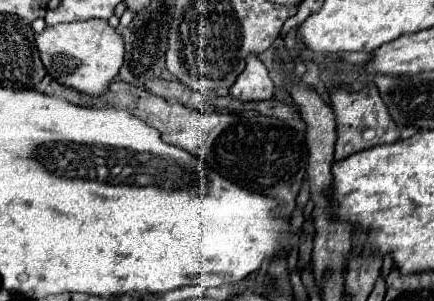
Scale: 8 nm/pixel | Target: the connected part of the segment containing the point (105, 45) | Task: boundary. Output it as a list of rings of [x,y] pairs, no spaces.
[[[103,19],[45,27],[45,31],[37,37],[37,49],[41,51],[41,61],[53,79],[87,95],[107,93],[111,81],[123,65],[123,39],[119,31],[109,27]]]

